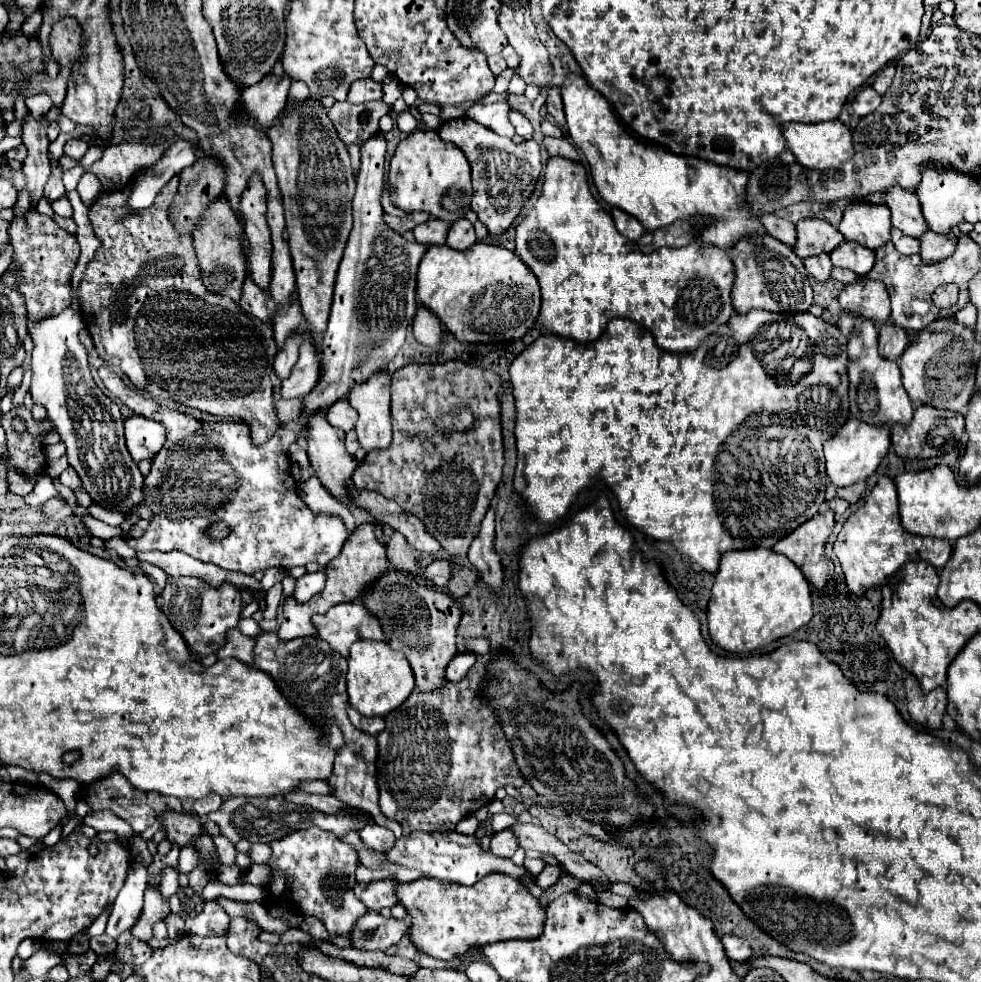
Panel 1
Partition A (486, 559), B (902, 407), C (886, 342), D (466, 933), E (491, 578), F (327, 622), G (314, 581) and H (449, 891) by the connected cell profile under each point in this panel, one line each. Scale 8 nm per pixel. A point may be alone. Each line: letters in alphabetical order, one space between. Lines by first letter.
A E
B
C
D H
F
G

